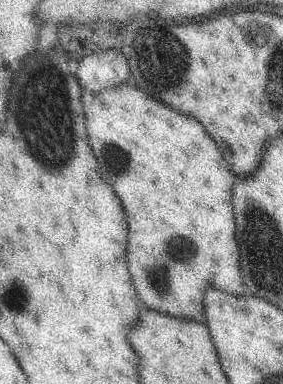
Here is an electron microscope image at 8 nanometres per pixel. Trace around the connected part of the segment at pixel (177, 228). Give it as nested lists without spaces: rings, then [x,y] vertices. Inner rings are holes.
[[[131,81],[94,96],[87,118],[92,145],[96,145],[104,177],[120,189],[124,205],[128,205],[132,225],[128,257],[144,303],[150,309],[164,309],[164,313],[172,313],[176,317],[202,319],[206,311],[204,295],[212,285],[244,295],[246,283],[240,263],[242,255],[236,237],[238,229],[234,213],[234,185],[238,183],[238,175],[232,171],[232,165],[202,121],[176,111]]]

